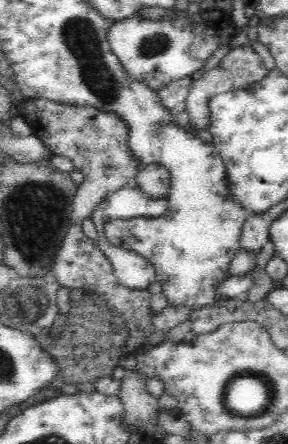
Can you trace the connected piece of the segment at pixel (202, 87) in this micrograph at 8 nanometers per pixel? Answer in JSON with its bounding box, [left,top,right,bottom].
[185,42,269,134]

